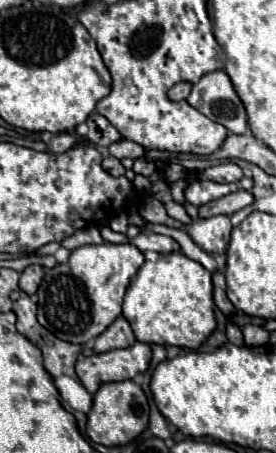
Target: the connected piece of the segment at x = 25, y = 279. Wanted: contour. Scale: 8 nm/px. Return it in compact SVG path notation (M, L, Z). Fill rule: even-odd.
M32 264L32 266L28 266L28 268L20 274L20 288L22 288L26 294L34 294L34 292L38 290L40 280L42 280L42 266Z

